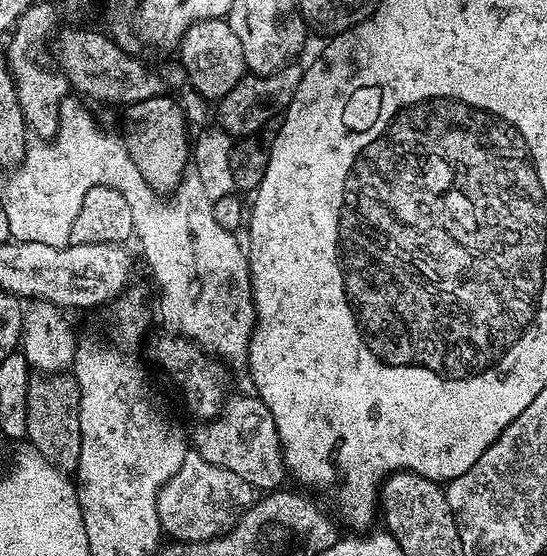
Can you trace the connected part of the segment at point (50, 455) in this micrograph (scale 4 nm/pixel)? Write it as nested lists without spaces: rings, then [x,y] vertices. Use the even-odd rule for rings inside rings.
[[[73,373],[47,374],[30,379],[28,392],[29,445],[37,450],[44,460],[63,472],[74,472],[80,460],[80,388]]]

